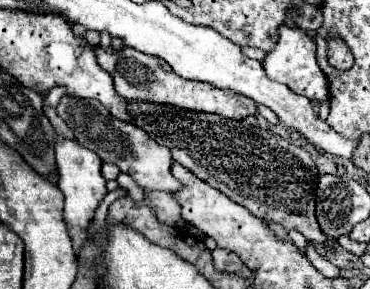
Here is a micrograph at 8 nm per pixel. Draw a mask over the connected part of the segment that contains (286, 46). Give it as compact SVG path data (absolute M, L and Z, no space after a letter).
M282 24L278 28L280 38L274 46L274 50L270 50L266 54L266 58L262 60L262 66L268 74L268 78L286 84L292 92L310 98L312 102L326 102L328 100L328 80L324 76L324 72L318 68L316 62L316 44L312 42L312 38L300 30L300 28L290 28L286 24Z

